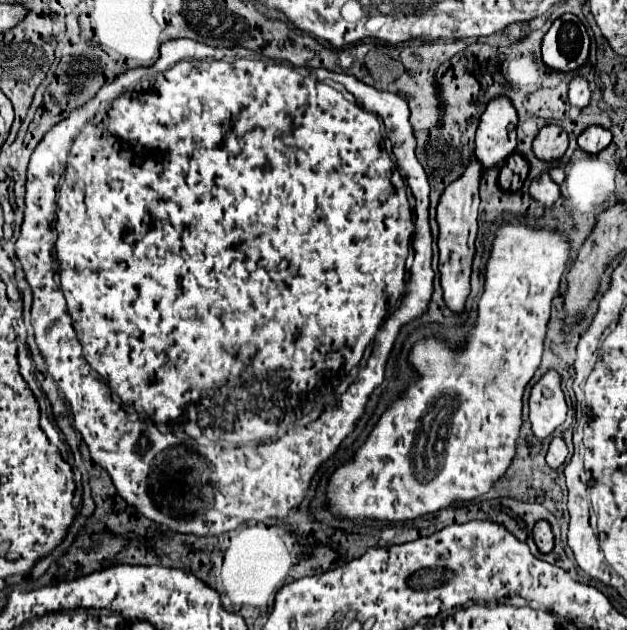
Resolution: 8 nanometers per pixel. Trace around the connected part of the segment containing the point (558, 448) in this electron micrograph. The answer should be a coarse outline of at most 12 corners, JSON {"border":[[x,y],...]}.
{"border":[[561,436],[549,444],[547,464],[559,468],[567,458],[567,446]]}

